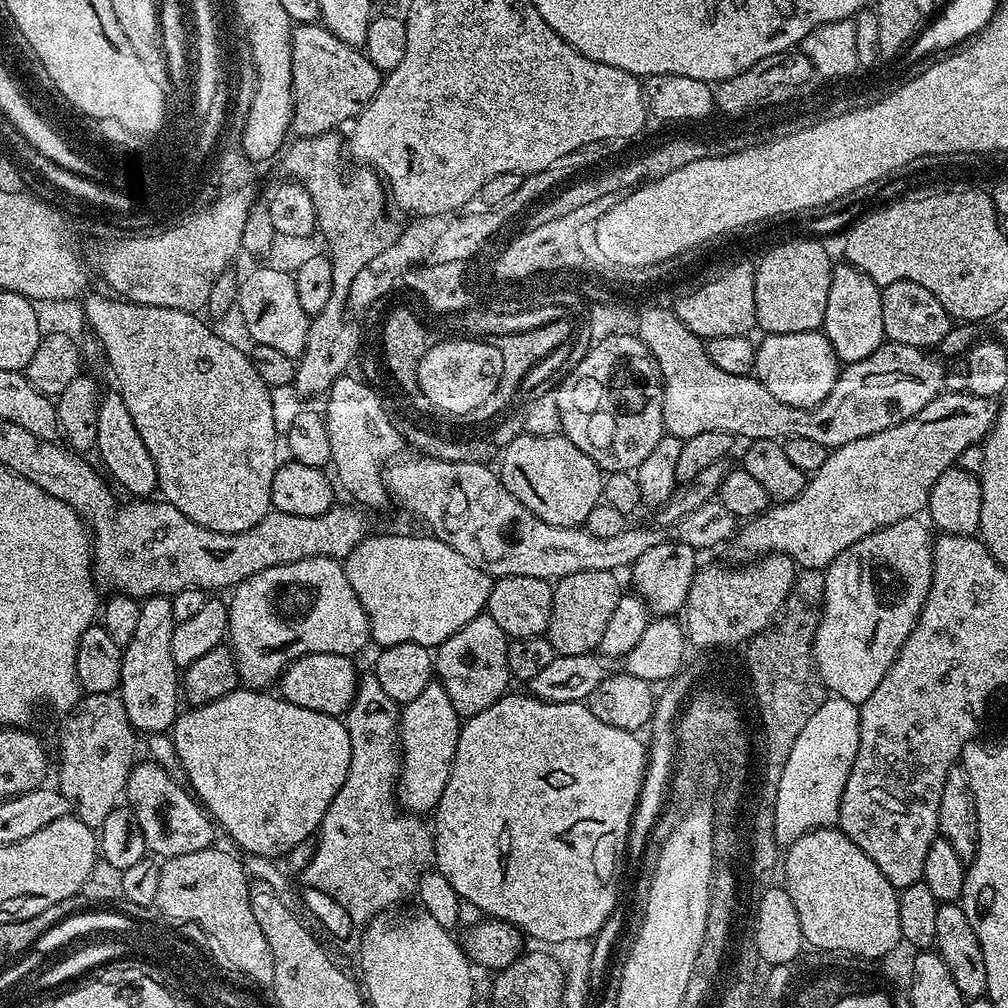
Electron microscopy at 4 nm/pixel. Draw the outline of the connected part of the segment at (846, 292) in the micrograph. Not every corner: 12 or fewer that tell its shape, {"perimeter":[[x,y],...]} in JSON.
{"perimeter":[[833,267],[822,331],[841,365],[885,343],[881,285]]}

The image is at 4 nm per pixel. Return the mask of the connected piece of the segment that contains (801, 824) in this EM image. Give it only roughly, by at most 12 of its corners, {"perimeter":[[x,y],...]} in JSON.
{"perimeter":[[832,696],[778,782],[781,845],[839,821],[860,710]]}

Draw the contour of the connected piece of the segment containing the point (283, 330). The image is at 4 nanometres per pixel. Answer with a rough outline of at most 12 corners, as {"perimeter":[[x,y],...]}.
{"perimeter":[[293,273],[238,284],[249,341],[299,358],[310,318]]}

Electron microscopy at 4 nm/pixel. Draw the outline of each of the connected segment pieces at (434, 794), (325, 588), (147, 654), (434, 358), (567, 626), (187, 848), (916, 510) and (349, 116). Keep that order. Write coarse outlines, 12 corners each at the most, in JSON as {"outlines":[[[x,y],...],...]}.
{"outlines":[[[439,682],[401,707],[398,804],[435,809],[462,717]],[[343,563],[231,589],[226,640],[264,690],[306,654],[355,657],[370,622]],[[170,596],[140,601],[118,689],[137,733],[182,704]],[[484,338],[433,343],[418,368],[431,407],[483,409],[502,375]],[[616,572],[563,576],[546,635],[557,656],[592,654],[618,606]],[[162,766],[127,782],[148,852],[169,860],[213,847],[217,829]],[[941,391],[914,418],[831,449],[795,500],[737,527],[736,562],[827,569],[919,517],[996,420]],[[323,23],[293,27],[291,131],[336,132],[382,73]]]}

